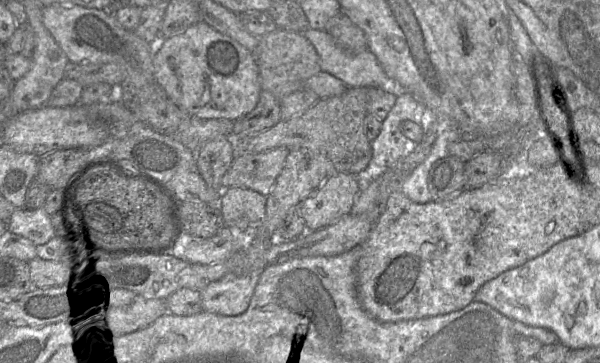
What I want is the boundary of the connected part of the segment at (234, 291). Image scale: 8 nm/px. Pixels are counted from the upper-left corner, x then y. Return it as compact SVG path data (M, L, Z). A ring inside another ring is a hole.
M259 274L226 276L206 285L200 293L201 310L234 316L244 312L259 280Z

